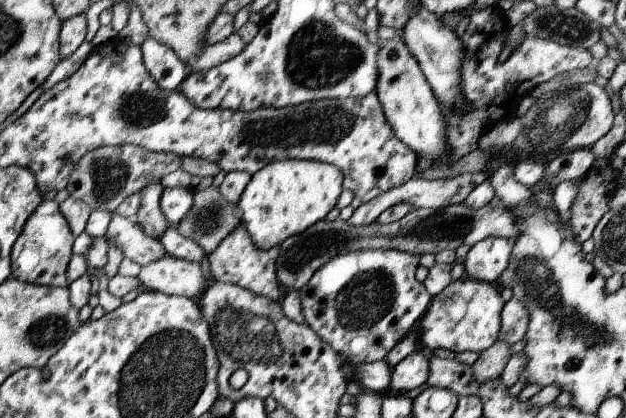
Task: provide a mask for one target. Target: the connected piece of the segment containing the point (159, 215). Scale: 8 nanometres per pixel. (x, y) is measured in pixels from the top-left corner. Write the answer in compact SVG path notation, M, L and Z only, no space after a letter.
M161 179L150 182L149 185L139 191L141 203L138 212L134 216L135 222L140 228L153 239L162 237L170 226L161 209L161 196L164 188Z

